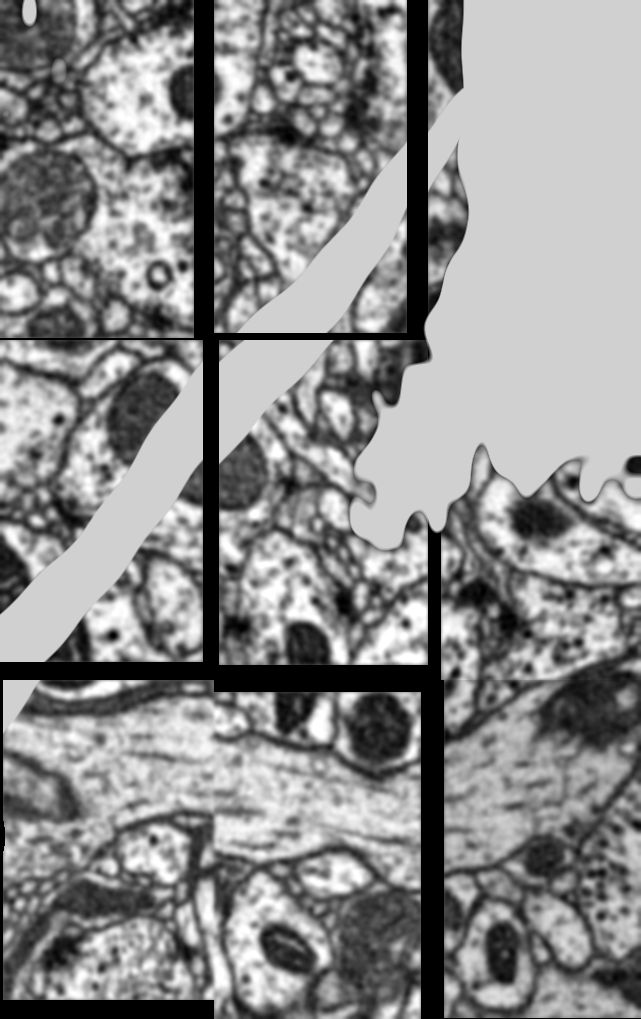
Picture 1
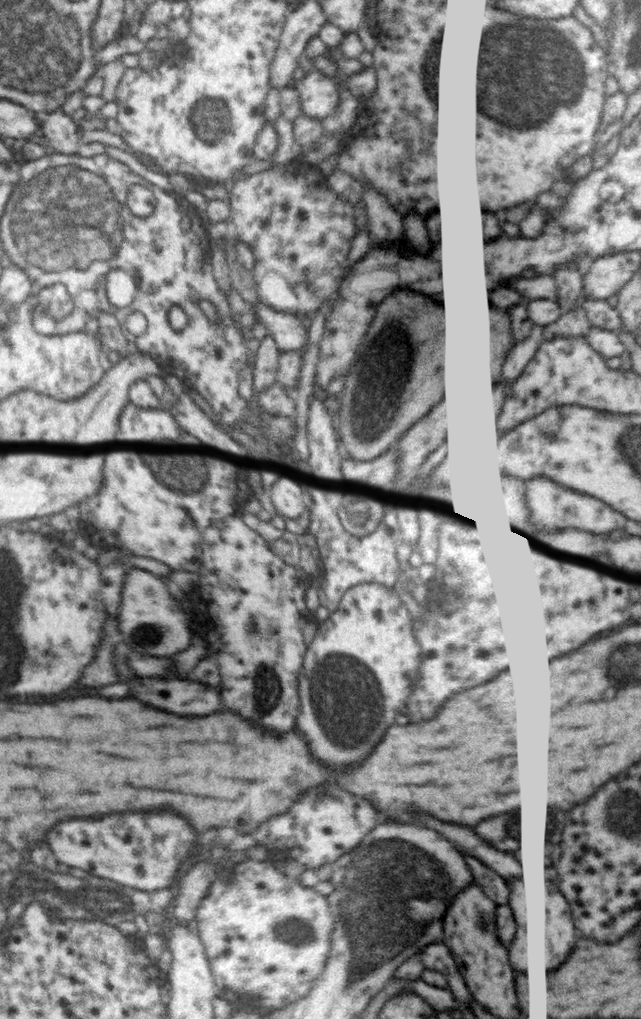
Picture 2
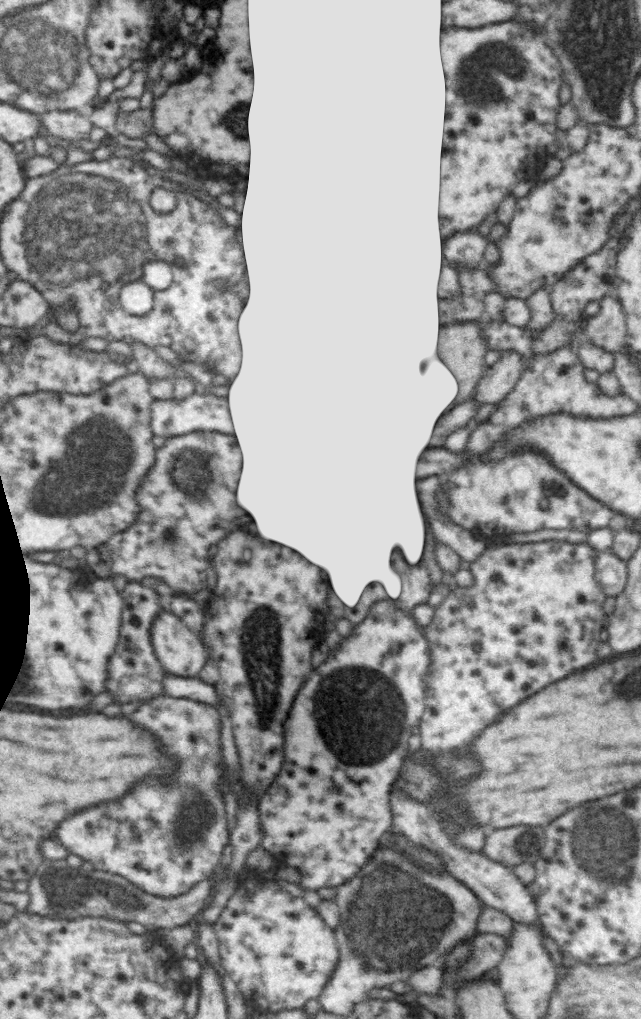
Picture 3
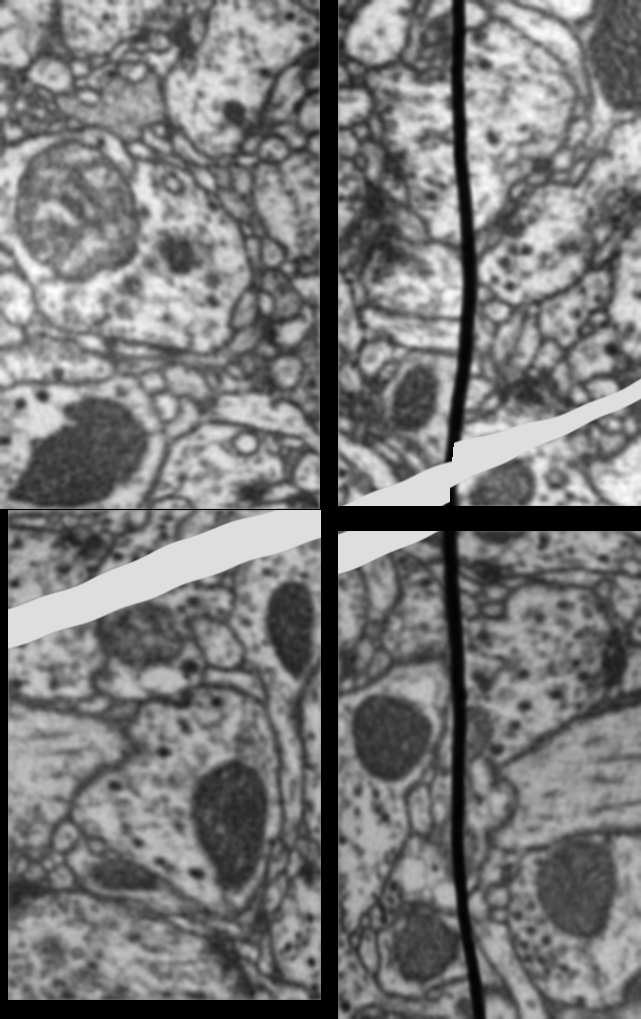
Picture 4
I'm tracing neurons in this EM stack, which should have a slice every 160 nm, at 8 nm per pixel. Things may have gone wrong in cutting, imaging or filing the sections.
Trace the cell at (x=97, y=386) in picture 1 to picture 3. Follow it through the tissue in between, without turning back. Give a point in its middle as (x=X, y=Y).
(x=200, y=412)

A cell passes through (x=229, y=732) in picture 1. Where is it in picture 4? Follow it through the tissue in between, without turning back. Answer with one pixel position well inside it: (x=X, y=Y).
(x=203, y=811)

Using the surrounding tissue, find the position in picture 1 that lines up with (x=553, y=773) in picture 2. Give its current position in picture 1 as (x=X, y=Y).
(x=561, y=803)

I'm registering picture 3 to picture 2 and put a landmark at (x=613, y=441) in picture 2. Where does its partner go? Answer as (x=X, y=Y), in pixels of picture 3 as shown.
(x=598, y=438)

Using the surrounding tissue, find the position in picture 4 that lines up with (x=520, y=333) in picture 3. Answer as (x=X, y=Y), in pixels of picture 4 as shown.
(x=512, y=330)

